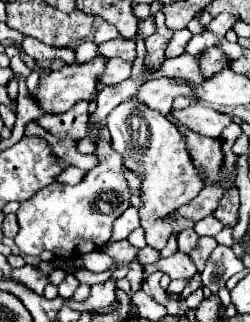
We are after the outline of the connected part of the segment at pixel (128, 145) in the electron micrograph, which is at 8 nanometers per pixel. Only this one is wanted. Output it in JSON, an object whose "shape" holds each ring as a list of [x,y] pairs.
{"shape":[[[134,97],[122,101],[108,115],[108,131],[112,135],[112,147],[124,157],[124,165],[130,171],[144,175],[144,185],[142,185],[144,205],[140,207],[140,219],[146,233],[146,243],[154,249],[162,249],[172,233],[193,229],[195,225],[195,221],[189,219],[164,221],[162,217],[166,217],[180,205],[188,203],[188,199],[196,197],[204,187],[200,173],[196,171],[190,155],[186,153],[184,137],[164,115],[148,109]]]}

